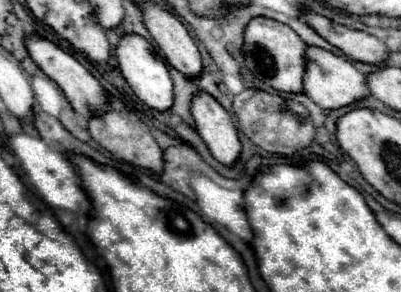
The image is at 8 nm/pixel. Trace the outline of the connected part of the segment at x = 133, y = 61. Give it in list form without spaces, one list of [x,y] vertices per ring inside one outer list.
[[[136,34],[124,36],[116,48],[116,58],[118,58],[118,66],[122,76],[126,78],[126,82],[130,84],[130,88],[134,90],[134,94],[148,104],[150,108],[158,110],[158,112],[168,112],[174,104],[174,84],[168,72],[168,66],[164,62],[164,58],[142,38]]]

